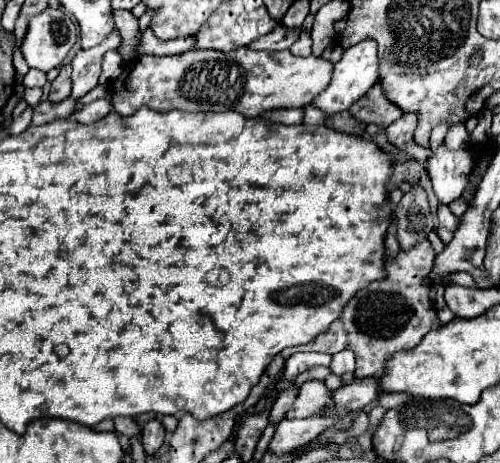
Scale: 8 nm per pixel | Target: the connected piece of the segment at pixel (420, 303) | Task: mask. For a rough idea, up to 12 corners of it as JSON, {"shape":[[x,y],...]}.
{"shape":[[429,240],[359,290],[309,344],[281,352],[353,350],[355,376],[441,326],[429,286]]}

